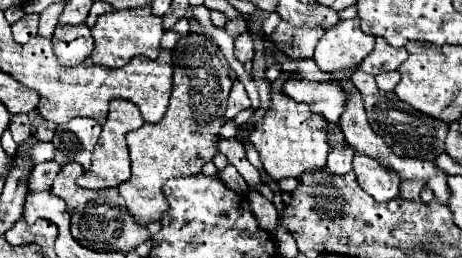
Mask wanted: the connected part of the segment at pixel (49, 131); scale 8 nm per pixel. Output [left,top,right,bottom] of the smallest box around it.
[33,122,55,140]

